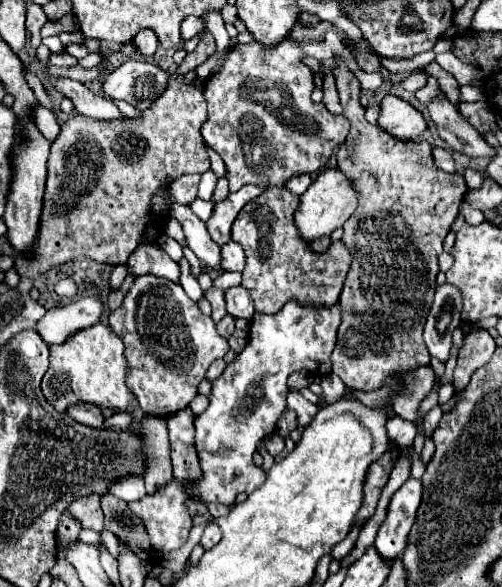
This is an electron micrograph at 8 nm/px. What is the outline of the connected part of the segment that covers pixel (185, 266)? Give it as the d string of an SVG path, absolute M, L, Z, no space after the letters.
M182 257L182 259L178 261L178 265L180 265L180 285L182 285L182 289L184 289L184 291L186 291L186 293L188 293L188 295L194 299L194 301L202 299L204 291L200 289L200 285L198 285L196 277L192 275L188 259L186 259L186 257Z

